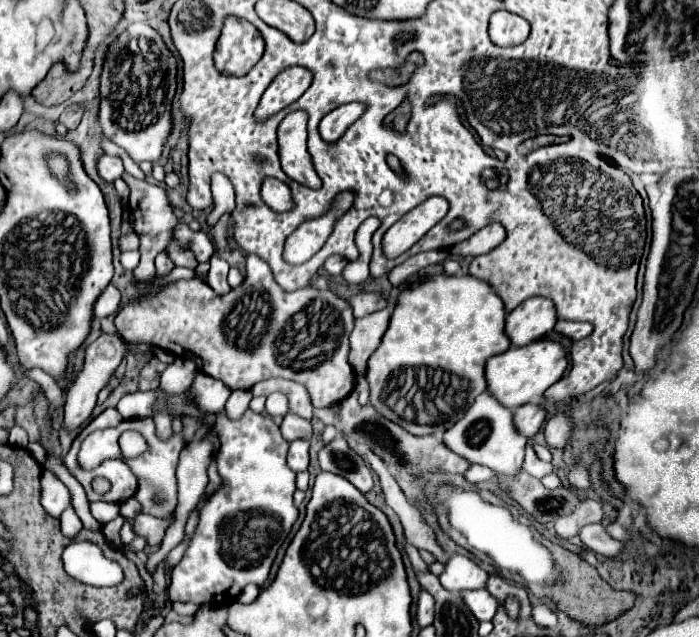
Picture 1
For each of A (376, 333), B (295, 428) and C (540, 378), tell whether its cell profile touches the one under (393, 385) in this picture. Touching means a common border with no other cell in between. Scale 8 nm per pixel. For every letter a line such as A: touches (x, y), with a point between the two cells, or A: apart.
A: touches (379, 342)
B: apart
C: touches (485, 364)

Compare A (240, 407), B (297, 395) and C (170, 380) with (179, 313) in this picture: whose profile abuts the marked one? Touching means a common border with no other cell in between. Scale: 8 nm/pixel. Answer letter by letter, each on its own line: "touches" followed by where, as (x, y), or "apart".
A: touches (242, 388)
B: touches (297, 383)
C: touches (195, 364)

